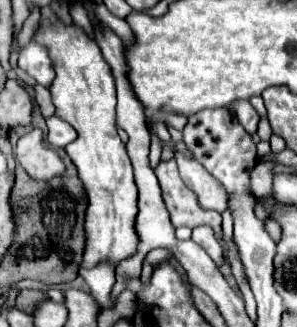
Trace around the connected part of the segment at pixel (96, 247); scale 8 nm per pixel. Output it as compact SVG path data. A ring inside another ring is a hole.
M60 21L54 25L42 23L36 39L48 49L54 63L56 79L50 93L56 105L56 115L78 131L78 139L66 145L66 153L76 165L88 193L84 223L88 241L82 267L94 267L102 259L112 259L118 263L130 257L138 245L138 235L134 229L138 189L130 169L130 159L126 157L126 147L116 131L116 97L110 65L106 65L96 41L92 41L78 25L68 27Z

